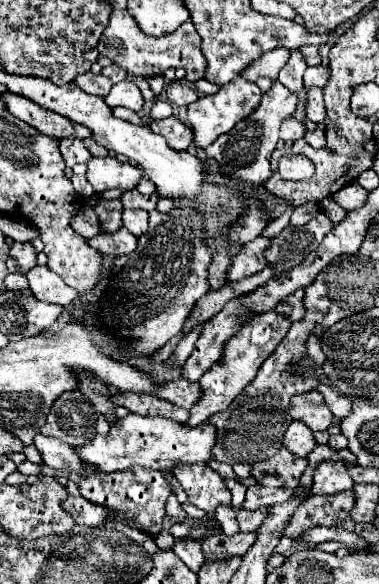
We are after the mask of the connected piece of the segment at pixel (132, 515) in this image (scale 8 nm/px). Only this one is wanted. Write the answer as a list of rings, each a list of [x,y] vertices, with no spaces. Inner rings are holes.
[[[130,467],[126,471],[116,471],[116,473],[88,475],[78,481],[78,489],[86,501],[108,507],[112,521],[126,523],[152,537],[162,531],[162,519],[166,515],[164,505],[168,495],[172,493],[170,485],[166,483],[160,471],[148,471],[144,467]]]

